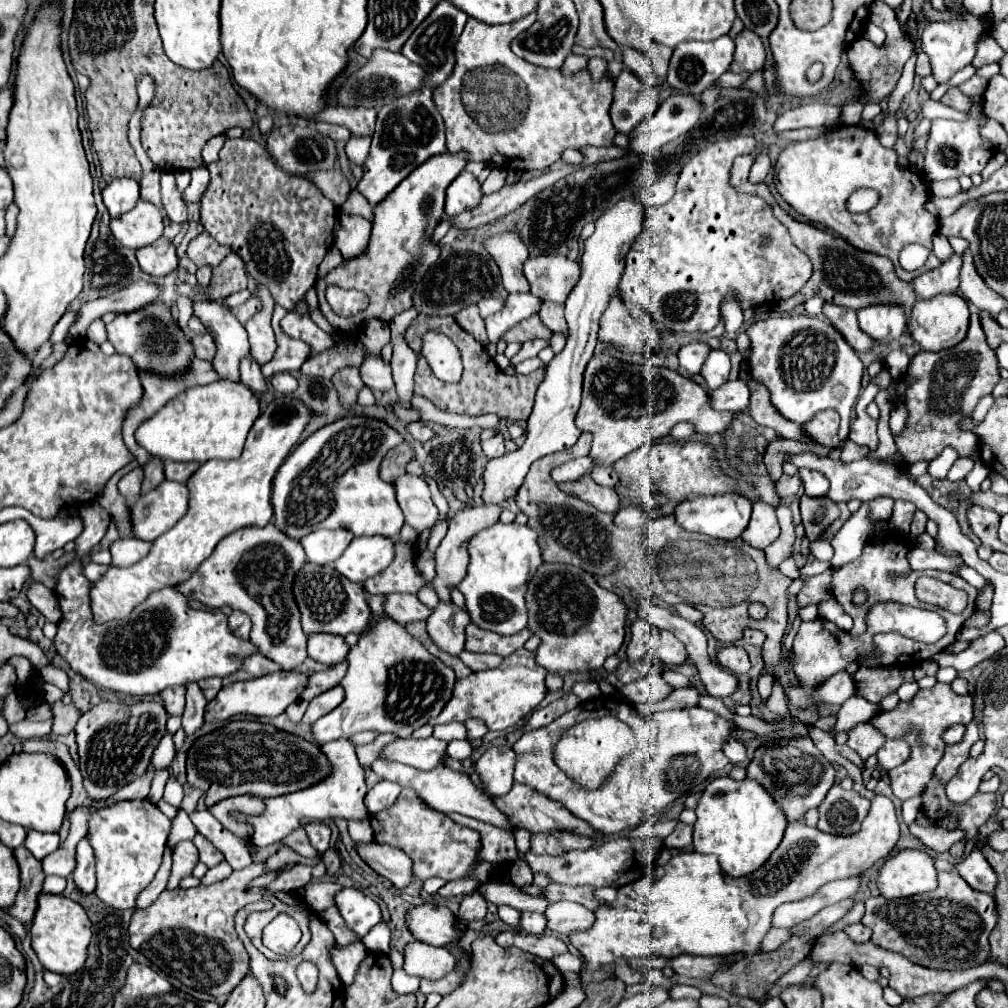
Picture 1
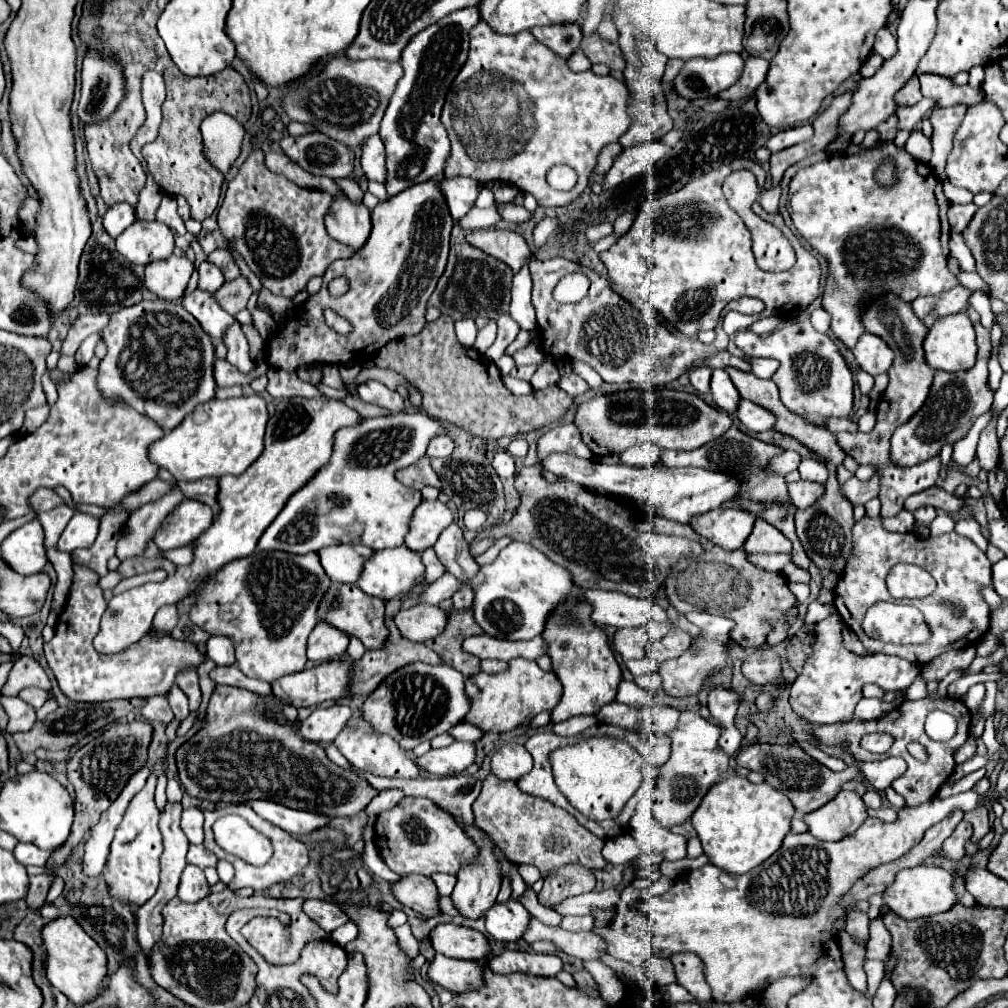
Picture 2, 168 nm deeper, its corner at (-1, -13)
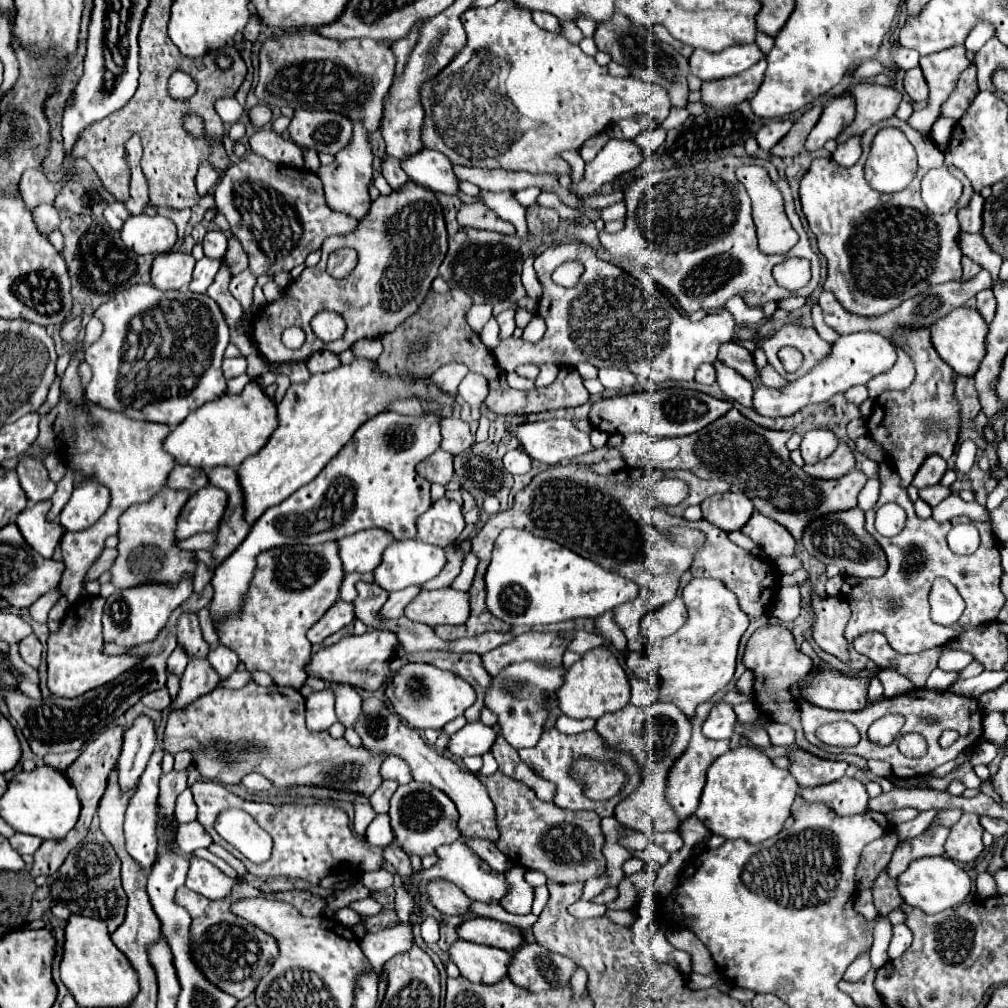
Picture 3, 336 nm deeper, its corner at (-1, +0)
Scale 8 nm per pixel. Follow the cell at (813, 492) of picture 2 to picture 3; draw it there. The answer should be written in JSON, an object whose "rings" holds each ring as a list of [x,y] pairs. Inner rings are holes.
{"rings":[[[839,443],[837,451],[827,457],[825,461],[813,463],[813,465],[803,465],[803,471],[807,477],[811,479],[839,479],[845,473],[849,473],[855,467],[855,459],[853,459],[853,449],[847,443]]]}

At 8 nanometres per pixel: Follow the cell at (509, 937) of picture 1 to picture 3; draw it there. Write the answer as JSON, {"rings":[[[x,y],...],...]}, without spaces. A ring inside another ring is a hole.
{"rings":[[[523,945],[511,955],[509,977],[523,989],[541,991],[569,983],[575,963],[563,955],[551,953],[541,945]]]}

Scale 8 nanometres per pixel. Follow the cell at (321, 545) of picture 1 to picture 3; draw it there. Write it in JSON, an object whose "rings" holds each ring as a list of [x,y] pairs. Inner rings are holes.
{"rings":[[[363,529],[341,537],[337,545],[345,573],[373,571],[381,563],[381,555],[389,543],[393,543],[393,537],[383,529]]]}

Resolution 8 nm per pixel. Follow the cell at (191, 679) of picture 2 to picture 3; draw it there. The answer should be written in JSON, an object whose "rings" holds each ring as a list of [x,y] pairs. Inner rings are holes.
{"rings":[[[185,615],[177,623],[177,643],[183,645],[185,653],[191,659],[205,659],[209,653],[209,645],[201,637],[197,615]]]}

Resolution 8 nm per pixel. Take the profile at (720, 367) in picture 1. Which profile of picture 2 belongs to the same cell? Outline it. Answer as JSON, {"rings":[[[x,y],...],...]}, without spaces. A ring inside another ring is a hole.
{"rings":[[[713,370],[711,394],[713,394],[717,408],[721,408],[729,414],[733,414],[741,402],[741,396],[739,396],[737,388],[733,386],[733,382],[725,370]]]}

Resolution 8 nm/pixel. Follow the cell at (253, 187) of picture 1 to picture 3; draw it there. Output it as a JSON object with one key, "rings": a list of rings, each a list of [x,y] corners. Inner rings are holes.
{"rings":[[[247,153],[223,173],[215,187],[215,205],[227,217],[231,233],[239,237],[249,255],[249,269],[255,275],[271,273],[275,265],[279,265],[281,271],[291,271],[301,265],[311,251],[321,249],[327,237],[353,233],[357,229],[353,217],[327,209],[321,179],[315,173],[275,165],[255,153]]]}

